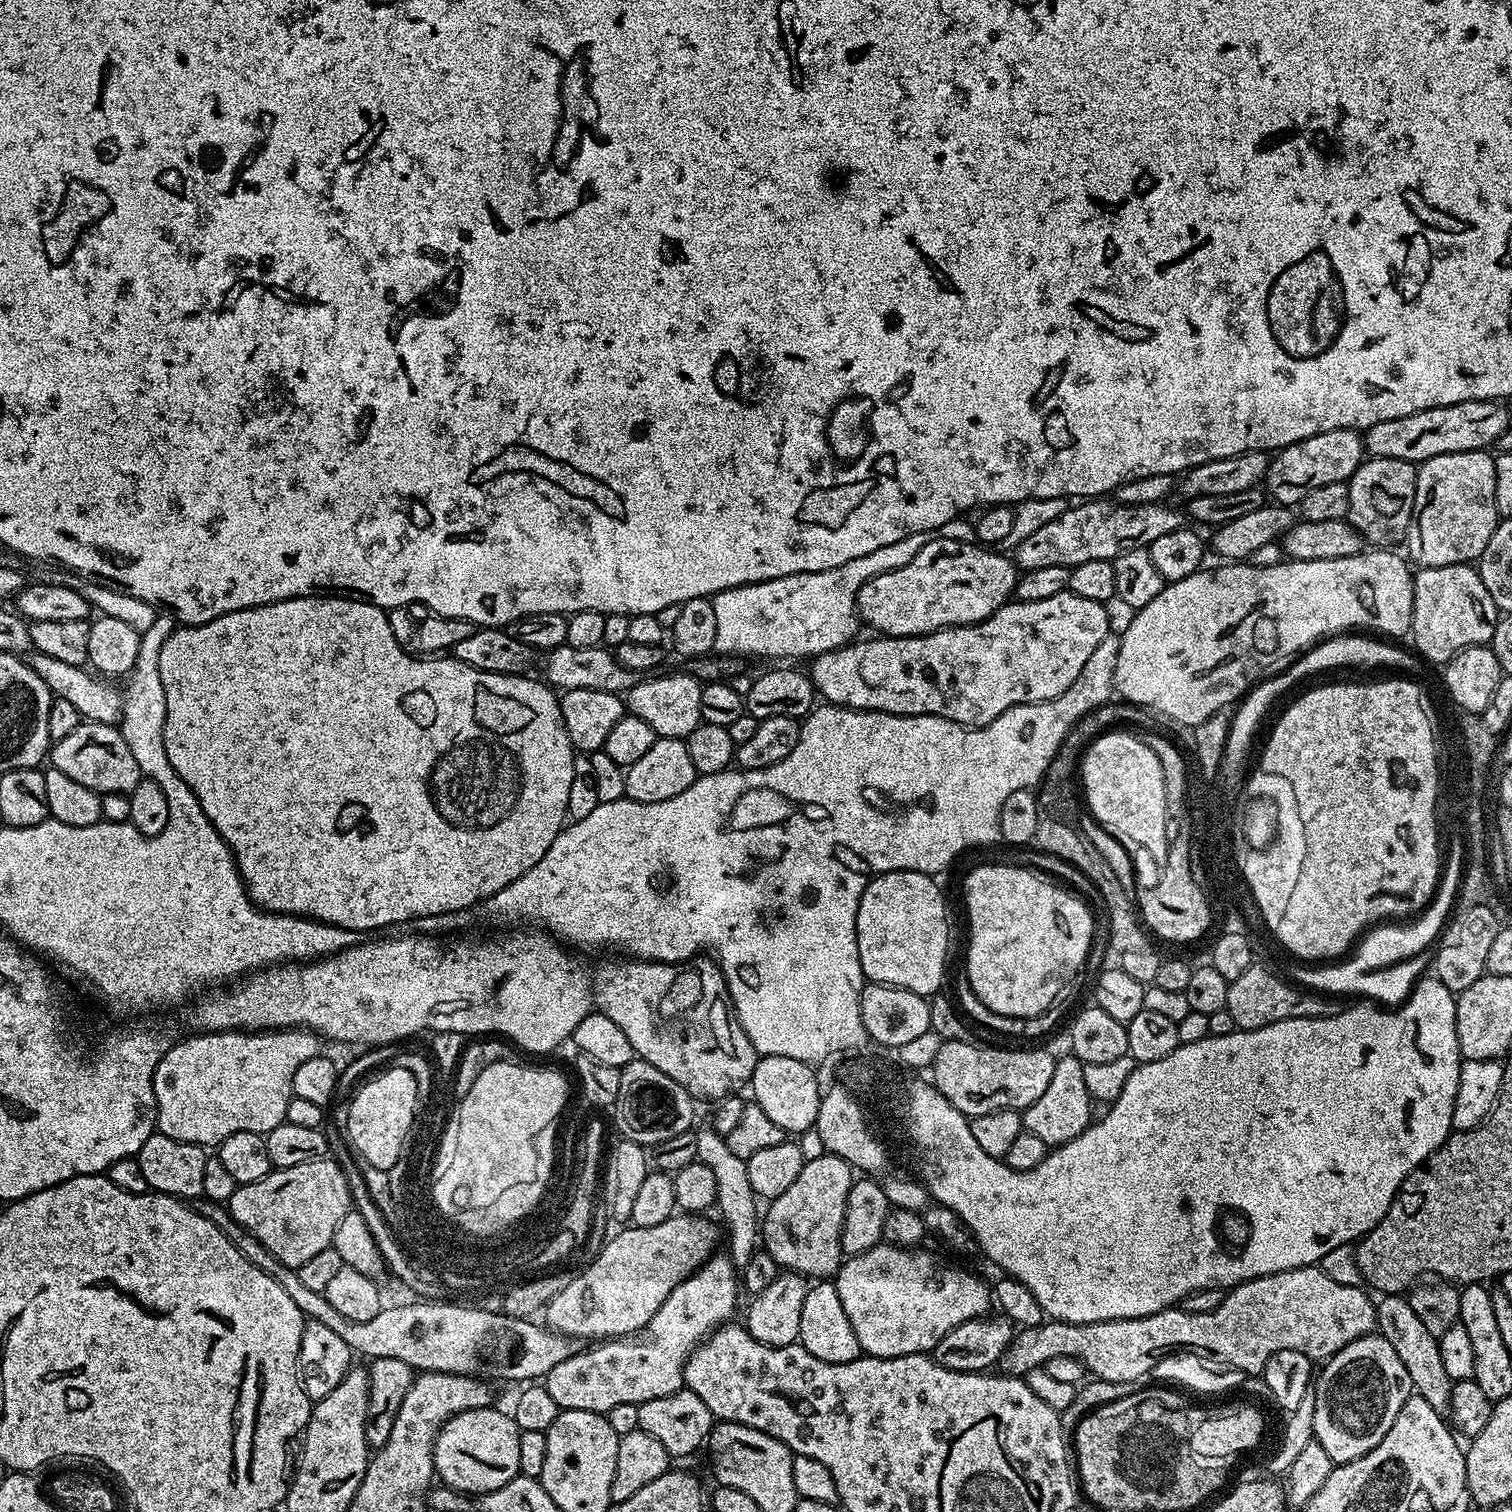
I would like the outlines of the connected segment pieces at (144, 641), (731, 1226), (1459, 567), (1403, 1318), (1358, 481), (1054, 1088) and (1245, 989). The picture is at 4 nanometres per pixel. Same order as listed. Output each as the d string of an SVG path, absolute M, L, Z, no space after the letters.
M157 615L155 622L141 633L138 656L128 674L121 699L120 731L134 759L138 762L147 779L158 782L162 794L171 797L174 787L174 773L166 762L164 726L166 718L166 694L163 693L162 680L158 673L158 655L162 642L172 633L174 620L171 615Z
M702 1130L696 1132L697 1136L697 1156L696 1159L701 1164L710 1166L714 1170L714 1178L718 1180L718 1194L716 1195L715 1207L720 1208L724 1215L724 1220L728 1223L726 1234L727 1251L730 1253L732 1263L737 1269L744 1269L746 1262L758 1251L758 1212L756 1216L756 1204L758 1197L750 1186L750 1174L746 1174L746 1161L738 1158L734 1150L730 1150L727 1139L720 1136L715 1130Z
M1455 564L1454 566L1434 566L1420 568L1412 581L1412 627L1410 637L1416 643L1415 651L1425 656L1432 664L1443 666L1453 660L1458 653L1467 648L1484 646L1491 641L1498 609L1494 598L1490 598L1490 590L1482 582L1479 571L1472 564Z
M1392 1294L1392 1312L1388 1312L1388 1316L1376 1316L1376 1328L1379 1335L1384 1336L1390 1346L1394 1346L1398 1358L1402 1358L1402 1366L1406 1366L1406 1374L1410 1374L1415 1395L1426 1398L1426 1402L1430 1402L1430 1406L1434 1406L1434 1410L1441 1414L1447 1413L1454 1381L1446 1374L1438 1338L1426 1330L1422 1318L1414 1314L1414 1306L1410 1306L1403 1295Z
M1365 459L1352 479L1347 481L1350 490L1348 523L1364 535L1369 545L1388 550L1405 539L1412 521L1414 494L1416 493L1417 465L1405 460Z
M1073 1054L1060 1056L1054 1066L1054 1074L1042 1093L1042 1098L1030 1107L1023 1109L1024 1131L1034 1134L1047 1146L1059 1146L1078 1138L1093 1123L1091 1116L1092 1095L1086 1090L1086 1082L1082 1079L1084 1063Z
M1253 962L1244 974L1229 983L1226 1009L1234 1018L1237 1029L1247 1030L1270 1026L1274 1022L1282 1022L1286 1018L1333 1016L1342 1011L1342 1004L1339 1004L1340 1000L1335 995L1317 994L1307 987L1297 986L1295 983L1285 980L1279 980L1274 973L1259 968L1259 963Z

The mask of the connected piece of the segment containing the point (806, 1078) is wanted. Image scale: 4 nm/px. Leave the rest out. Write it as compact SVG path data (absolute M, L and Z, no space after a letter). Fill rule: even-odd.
M760 1056L757 1059L750 1089L751 1099L762 1110L766 1110L767 1116L773 1122L782 1126L785 1134L792 1132L804 1132L815 1129L818 1110L820 1109L820 1098L822 1087L816 1081L817 1069L806 1062L798 1062L798 1058L786 1058L785 1056Z

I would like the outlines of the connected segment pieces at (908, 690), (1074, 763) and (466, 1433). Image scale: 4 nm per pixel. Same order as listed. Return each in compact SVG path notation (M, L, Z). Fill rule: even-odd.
M1066 591L1054 594L1054 598L1042 598L1042 602L1009 602L1001 606L990 618L977 624L961 624L959 628L942 628L938 632L927 632L925 636L886 636L881 635L880 640L864 640L845 644L838 650L830 650L826 654L815 657L811 661L810 675L812 686L827 703L839 704L842 708L857 708L863 712L885 712L895 716L941 716L955 724L963 724L965 728L981 728L994 718L998 718L1006 710L1019 704L1041 704L1043 700L1058 698L1082 674L1082 666L1098 650L1098 642L1110 635L1108 628L1108 612L1103 603L1090 598L1082 598L1078 594Z
M1109 702L1096 708L1090 714L1086 714L1068 731L1067 738L1058 746L1058 754L1050 762L1043 780L1038 785L1038 790L1044 794L1044 804L1056 812L1054 820L1061 820L1070 825L1075 825L1078 820L1076 812L1076 796L1078 800L1078 769L1082 764L1082 757L1093 740L1103 736L1105 732L1116 729L1131 730L1136 734L1153 732L1159 736L1165 736L1175 743L1181 752L1197 751L1196 736L1193 725L1178 722L1178 718L1170 718L1170 714L1162 714L1162 710L1147 708L1141 704L1129 704L1127 702Z
M498 1408L466 1410L444 1423L432 1455L435 1475L441 1485L479 1498L485 1492L506 1486L506 1482L519 1473L518 1438L521 1430L507 1411L499 1412Z

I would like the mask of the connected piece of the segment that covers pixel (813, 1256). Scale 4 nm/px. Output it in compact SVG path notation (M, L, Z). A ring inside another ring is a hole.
M819 1154L805 1159L798 1178L784 1191L778 1194L767 1205L768 1213L762 1216L762 1248L763 1251L778 1262L781 1269L797 1272L805 1278L832 1278L842 1263L840 1239L843 1236L843 1222L846 1218L847 1195L854 1181L854 1169L842 1158L831 1154Z

